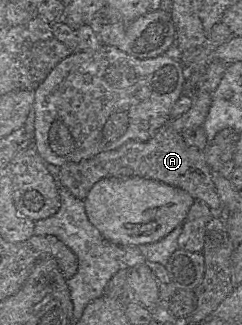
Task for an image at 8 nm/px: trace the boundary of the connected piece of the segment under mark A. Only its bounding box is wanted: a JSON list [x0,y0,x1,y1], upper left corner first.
[60,123,224,213]

